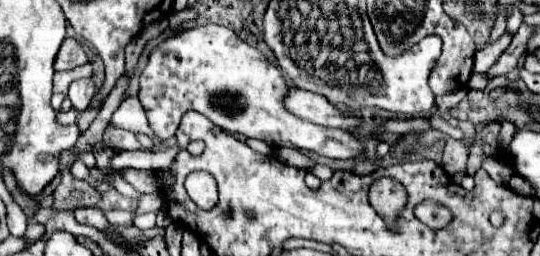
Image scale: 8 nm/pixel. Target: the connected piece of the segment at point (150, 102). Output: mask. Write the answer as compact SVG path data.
M208 23L178 31L152 49L140 75L138 99L158 139L172 137L182 115L194 109L224 131L260 139L274 147L294 145L332 159L350 159L362 151L362 145L350 133L320 127L288 113L282 103L286 89L282 71L258 49L242 41L232 29Z

